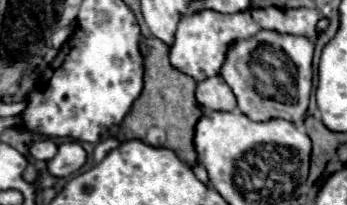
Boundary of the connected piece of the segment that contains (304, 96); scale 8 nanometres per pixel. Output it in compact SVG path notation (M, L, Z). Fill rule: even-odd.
M260 31L252 39L236 41L230 47L226 63L222 67L222 77L232 87L240 111L252 121L286 119L290 123L298 123L300 119L304 119L308 109L308 97L312 89L312 53L314 43L310 39L296 35L276 35L274 31Z

